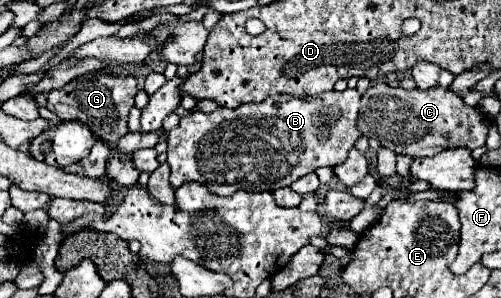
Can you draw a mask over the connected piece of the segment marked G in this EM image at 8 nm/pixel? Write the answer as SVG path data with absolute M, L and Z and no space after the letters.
M87 72L79 78L73 78L59 90L47 94L47 108L57 114L61 120L79 120L87 124L103 142L115 144L121 136L127 134L127 116L137 94L135 76L113 76L105 72Z

